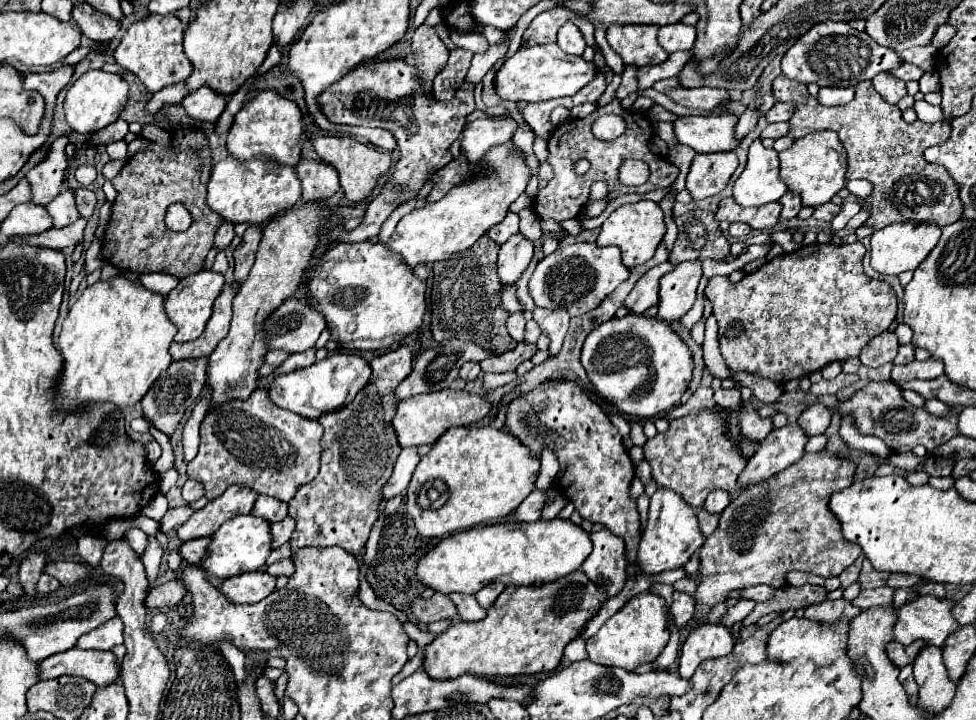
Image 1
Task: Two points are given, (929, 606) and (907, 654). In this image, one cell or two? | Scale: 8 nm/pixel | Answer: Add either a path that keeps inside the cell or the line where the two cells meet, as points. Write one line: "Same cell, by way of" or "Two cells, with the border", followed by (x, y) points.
Two cells, with the border (894, 640), (897, 640), (899, 643), (901, 643), (901, 645), (906, 646), (913, 644), (915, 641), (918, 640), (923, 640), (926, 642)

